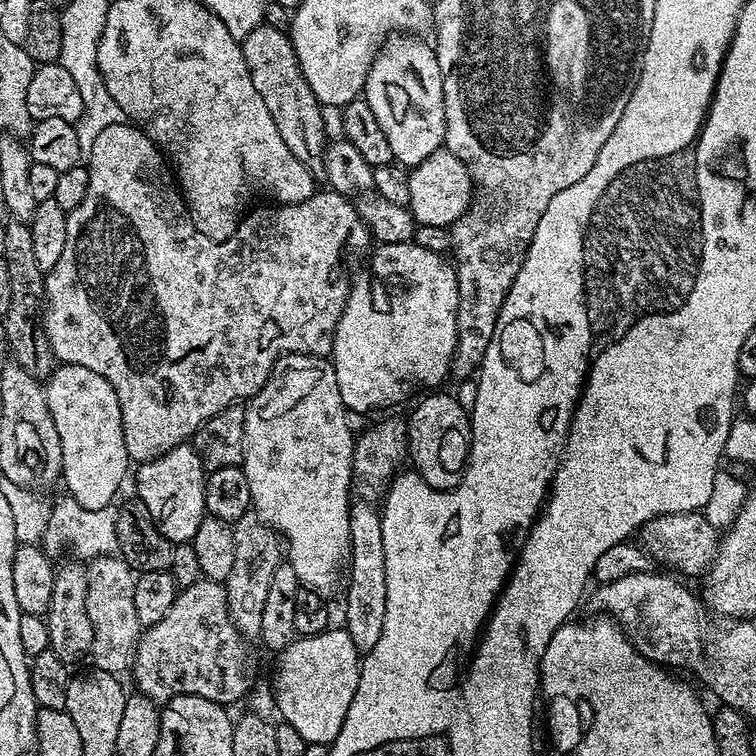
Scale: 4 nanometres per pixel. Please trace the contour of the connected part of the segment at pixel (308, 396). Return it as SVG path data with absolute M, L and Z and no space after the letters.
M291 352L278 358L278 362L272 367L270 378L256 391L256 395L247 401L244 410L244 462L242 467L246 474L246 482L250 482L252 508L282 537L283 543L286 545L286 563L294 566L294 574L298 574L301 585L306 588L315 588L321 594L329 594L328 592L335 590L339 580L341 583L350 552L350 514L348 513L350 495L348 496L348 491L351 490L352 484L354 485L352 475L354 431L348 422L348 415L342 402L342 394L338 394L338 378L331 359L297 352Z

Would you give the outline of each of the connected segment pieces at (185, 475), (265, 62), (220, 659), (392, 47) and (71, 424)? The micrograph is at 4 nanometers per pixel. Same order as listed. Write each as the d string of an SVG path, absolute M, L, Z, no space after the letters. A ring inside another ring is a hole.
M185 442L171 448L153 460L143 461L136 472L135 495L143 500L156 528L171 544L187 544L198 534L206 515L204 510L204 482L206 469L196 449Z
M263 23L241 41L241 48L254 88L261 95L270 116L274 118L274 124L282 135L282 142L307 166L313 177L323 177L324 150L328 145L328 137L321 116L322 105L317 102L317 96L302 74L291 37L283 29Z
M201 578L194 582L194 586L177 591L174 598L174 606L170 606L166 618L162 622L154 622L154 626L143 629L140 634L140 640L136 643L136 658L132 661L130 676L136 679L135 691L142 696L149 696L151 700L157 702L167 702L176 696L201 696L207 700L213 700L225 706L232 706L235 700L240 700L248 692L248 687L252 684L252 652L247 648L245 637L241 636L239 630L234 626L234 622L228 613L228 589L219 580L205 580Z
M412 34L389 35L376 53L362 93L362 99L370 106L370 110L374 110L374 118L378 118L378 126L382 126L382 134L386 134L386 142L390 142L393 161L408 170L426 162L430 154L441 151L446 134L442 70L438 66L435 47L431 43L423 44L420 40L423 39Z
M57 363L51 376L44 384L46 402L50 410L50 418L54 418L54 426L58 430L58 438L62 446L62 484L65 484L67 495L73 496L86 510L102 510L113 503L116 491L128 472L130 461L126 450L126 438L122 434L122 410L118 406L118 394L102 374L94 374L94 370L86 370L86 366Z

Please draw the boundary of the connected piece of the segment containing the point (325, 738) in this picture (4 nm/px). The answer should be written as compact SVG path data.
M341 627L327 628L318 635L297 637L290 646L281 651L276 660L276 672L274 674L274 700L281 714L280 718L297 730L304 741L308 743L324 743L329 745L336 740L345 724L346 714L349 713L350 702L357 692L360 678L360 661L362 654L354 646L349 632Z

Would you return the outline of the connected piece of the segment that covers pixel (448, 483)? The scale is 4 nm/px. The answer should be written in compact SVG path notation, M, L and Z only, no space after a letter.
M432 390L421 395L420 401L416 404L416 409L412 412L412 417L407 417L408 425L408 450L411 467L419 472L420 477L432 488L447 490L457 488L460 481L464 479L464 469L468 466L468 451L472 449L472 421L467 407L464 408L452 396L440 392L444 390Z

